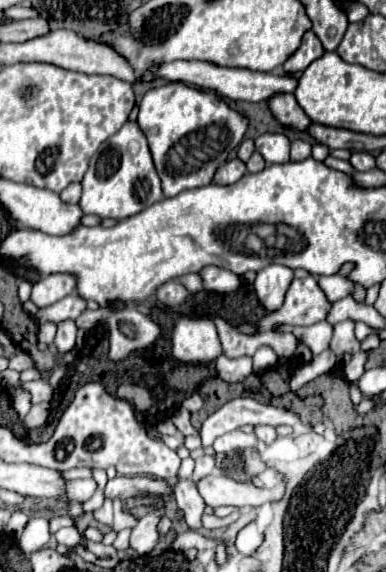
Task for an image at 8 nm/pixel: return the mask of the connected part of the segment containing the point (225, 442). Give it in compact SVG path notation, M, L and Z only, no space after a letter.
M234 430L234 432L228 432L220 438L214 440L212 448L216 452L230 452L230 450L240 450L240 448L252 448L256 446L256 436L254 434L244 434L240 430Z

